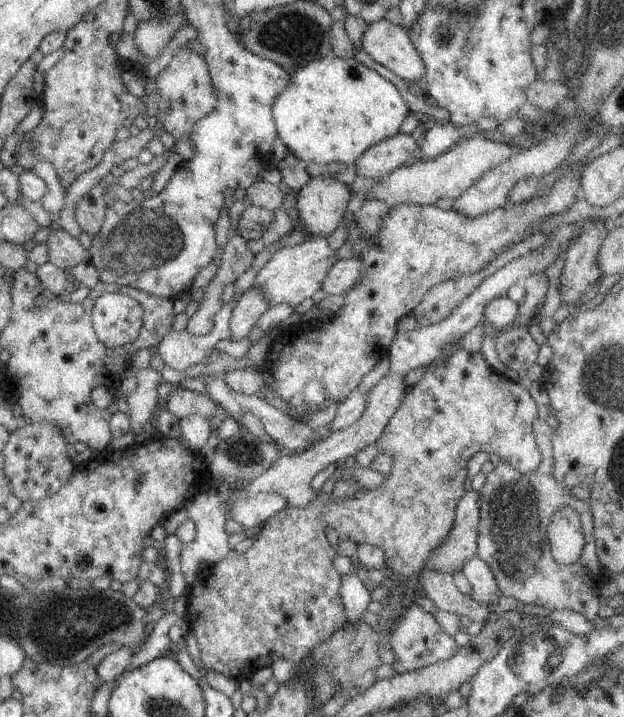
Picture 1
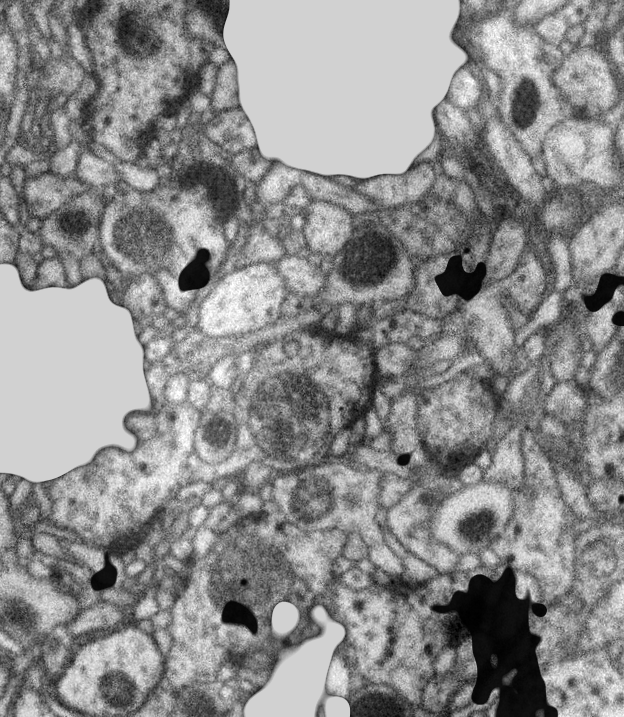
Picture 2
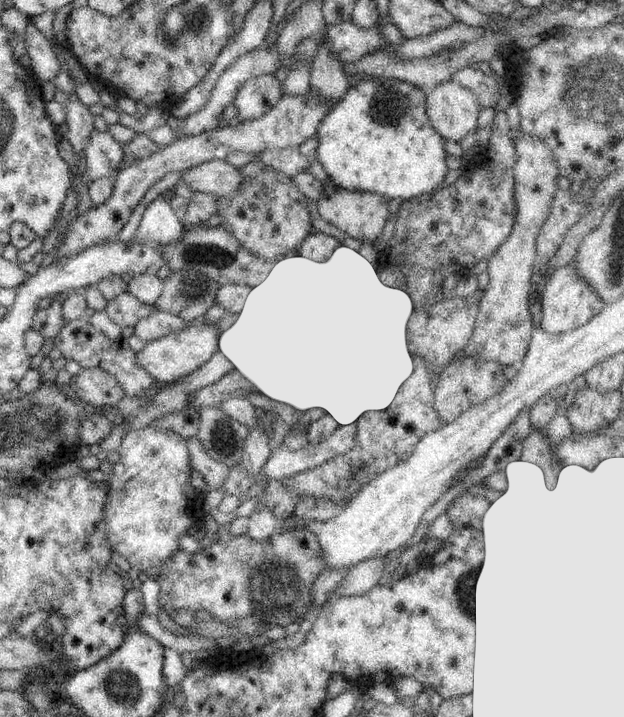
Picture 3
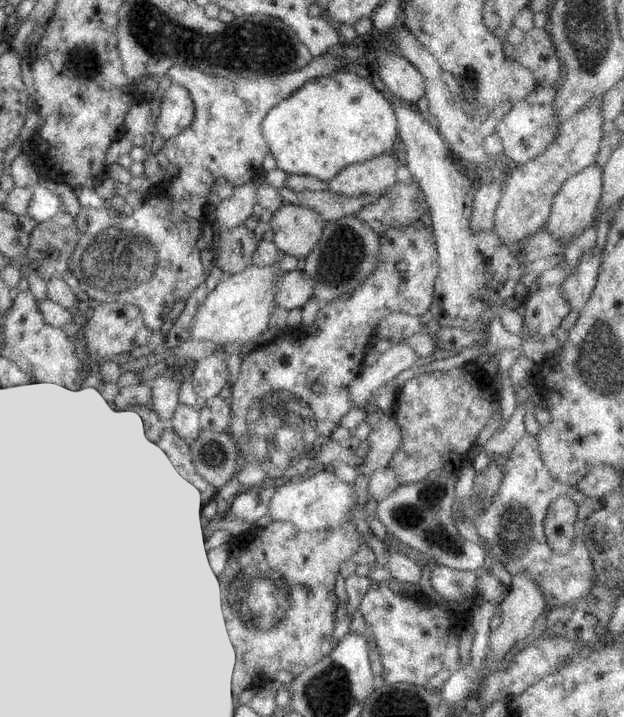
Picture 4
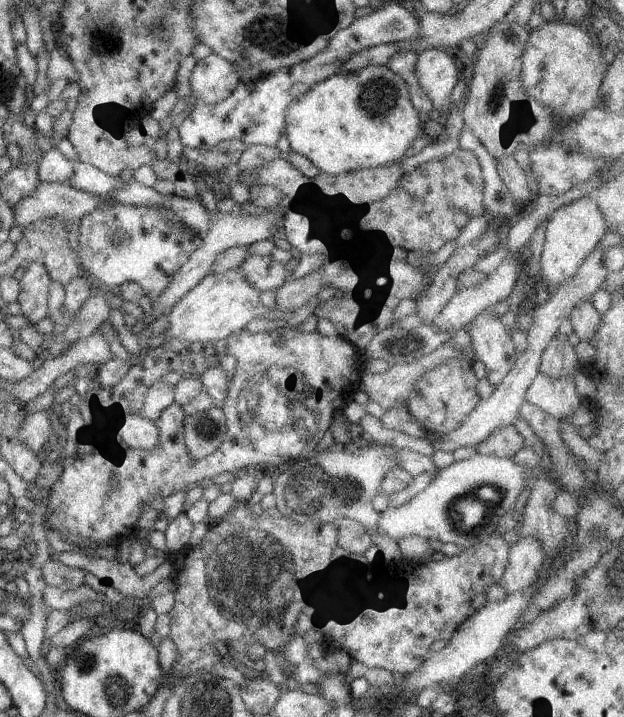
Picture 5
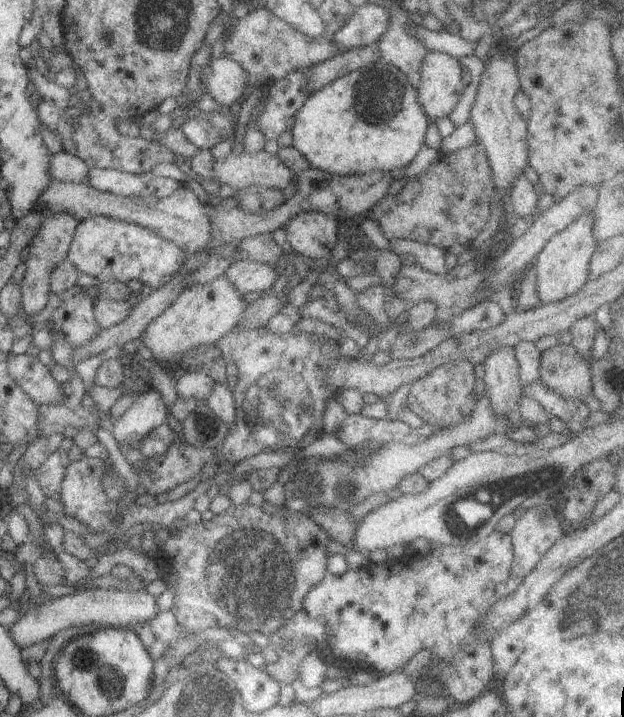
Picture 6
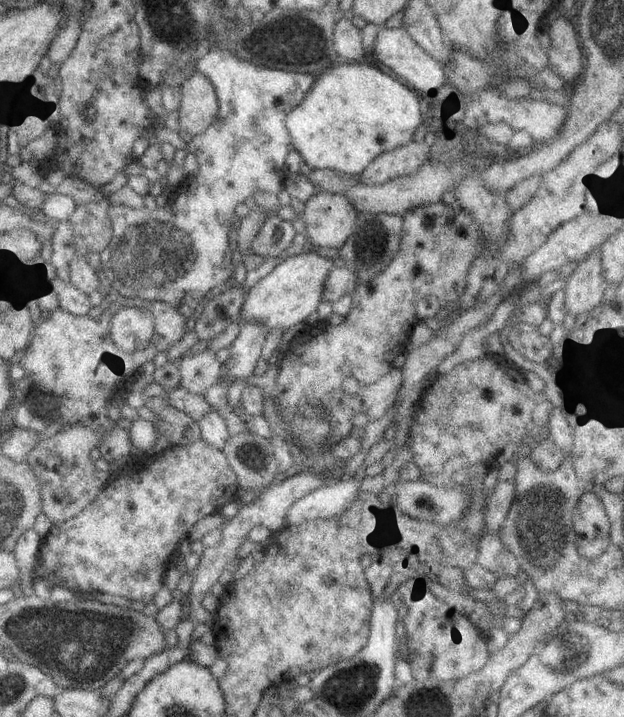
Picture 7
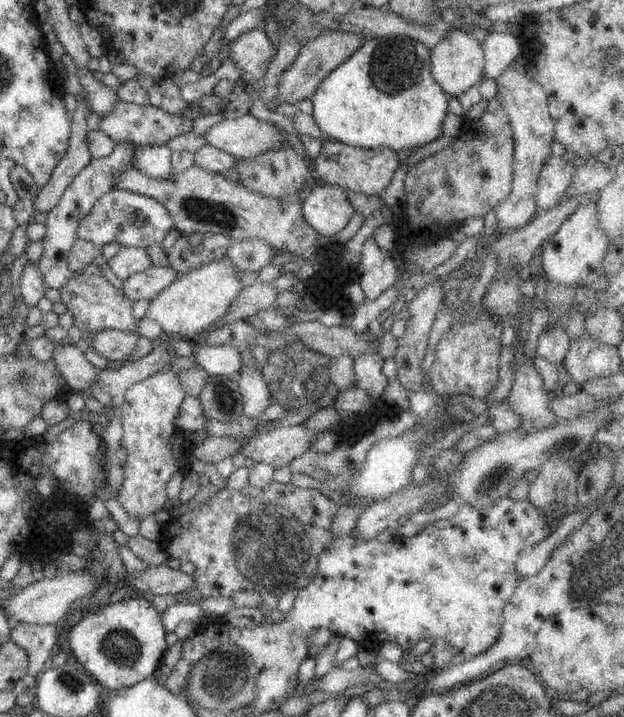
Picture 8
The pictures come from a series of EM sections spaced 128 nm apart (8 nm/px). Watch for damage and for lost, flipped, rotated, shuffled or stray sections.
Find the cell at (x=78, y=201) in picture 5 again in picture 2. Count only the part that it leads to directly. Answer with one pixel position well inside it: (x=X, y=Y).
(x=44, y=195)

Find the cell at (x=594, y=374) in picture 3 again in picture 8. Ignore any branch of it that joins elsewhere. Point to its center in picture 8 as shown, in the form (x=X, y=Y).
(x=604, y=324)

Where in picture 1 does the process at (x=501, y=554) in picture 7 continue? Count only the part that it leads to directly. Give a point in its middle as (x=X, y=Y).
(x=485, y=590)

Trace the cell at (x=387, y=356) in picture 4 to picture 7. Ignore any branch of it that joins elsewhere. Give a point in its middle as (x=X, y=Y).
(x=378, y=398)

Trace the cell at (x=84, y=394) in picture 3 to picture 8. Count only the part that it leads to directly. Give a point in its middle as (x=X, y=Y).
(x=116, y=345)

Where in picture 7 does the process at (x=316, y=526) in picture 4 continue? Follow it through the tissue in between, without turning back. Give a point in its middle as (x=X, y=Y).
(x=323, y=504)

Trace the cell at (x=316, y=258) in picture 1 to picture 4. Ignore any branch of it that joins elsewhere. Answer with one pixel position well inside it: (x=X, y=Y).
(x=238, y=311)

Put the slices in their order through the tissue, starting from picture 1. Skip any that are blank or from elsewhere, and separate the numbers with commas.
1, 7, 4, 2, 5, 6, 8, 3

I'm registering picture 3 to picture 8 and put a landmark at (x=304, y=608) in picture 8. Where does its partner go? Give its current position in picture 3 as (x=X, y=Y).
(x=311, y=650)

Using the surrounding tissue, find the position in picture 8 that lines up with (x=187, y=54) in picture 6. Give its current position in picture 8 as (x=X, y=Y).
(x=203, y=27)

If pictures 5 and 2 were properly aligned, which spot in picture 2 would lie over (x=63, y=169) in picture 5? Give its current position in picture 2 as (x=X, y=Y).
(x=88, y=160)

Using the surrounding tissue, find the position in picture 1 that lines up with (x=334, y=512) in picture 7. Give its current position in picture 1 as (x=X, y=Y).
(x=308, y=505)

